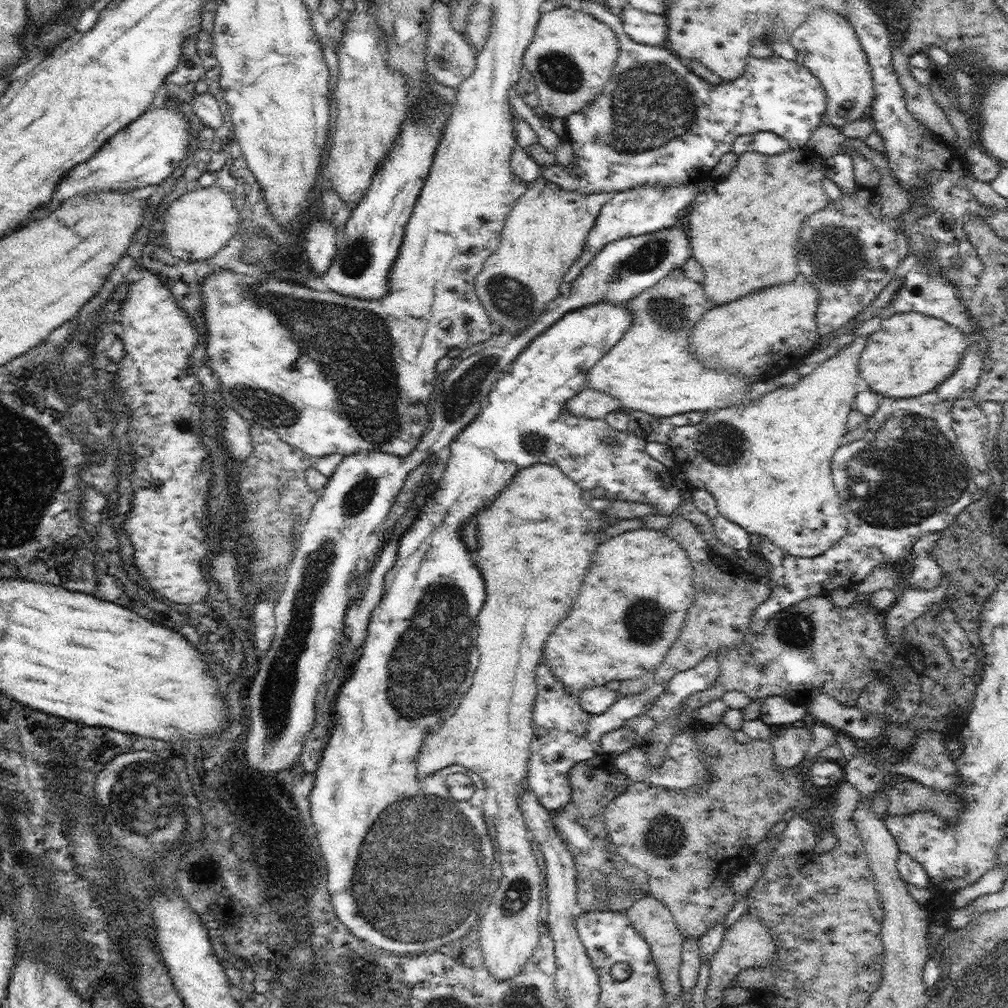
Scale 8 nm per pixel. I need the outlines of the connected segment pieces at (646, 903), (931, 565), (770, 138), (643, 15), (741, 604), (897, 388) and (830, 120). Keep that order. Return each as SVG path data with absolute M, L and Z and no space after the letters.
M650 894L640 895L640 898L636 899L625 913L630 919L630 924L648 941L653 961L656 963L656 967L658 967L660 981L662 981L668 1004L673 1003L678 997L683 995L679 971L685 936L677 928L670 909Z
M940 533L922 536L914 544L911 552L913 571L909 574L911 588L916 590L931 590L939 585L943 570L936 565L936 557L932 557L932 545L939 540Z
M764 131L754 134L745 134L734 140L731 152L737 156L744 155L744 152L758 152L764 155L782 154L788 152L790 145L788 141L778 134Z
M628 6L620 12L625 34L636 43L649 46L663 46L666 42L668 24L664 15Z
M675 515L670 526L664 531L688 553L688 559L694 567L694 602L688 609L686 622L680 630L678 640L668 649L664 660L650 673L635 679L621 680L615 692L616 699L631 694L644 694L653 684L669 682L679 672L694 668L711 652L720 647L737 646L752 643L756 634L748 632L750 619L755 610L766 598L771 596L771 588L761 577L745 571L742 566L728 562L718 555L706 542L696 526Z
M908 312L908 314L894 314L888 320L882 320L882 328L874 334L870 334L866 350L860 358L860 370L862 385L868 386L881 397L890 398L908 398L908 396L920 396L926 394L928 390L934 390L936 386L940 386L950 374L956 372L956 368L960 366L962 358L967 353L966 348L969 344L964 342L964 334L950 326L948 322L928 316L928 314L916 314L916 312Z
M816 8L814 14L810 14L792 34L789 42L797 53L795 61L807 66L824 88L827 102L825 123L841 128L869 112L874 100L873 77L866 53L846 18L834 10Z

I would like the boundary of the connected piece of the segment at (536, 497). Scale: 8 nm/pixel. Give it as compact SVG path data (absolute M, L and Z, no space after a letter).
M544 463L519 470L496 496L495 502L478 510L475 519L478 520L478 550L474 556L485 582L485 601L477 618L479 665L473 683L456 712L435 733L424 739L417 765L418 776L422 780L448 769L452 764L461 764L474 776L484 779L488 795L495 797L498 815L492 819L500 853L496 854L497 873L489 879L491 894L476 928L478 948L488 973L498 981L504 981L518 977L534 954L540 938L539 916L543 901L540 894L544 878L532 853L531 835L519 807L519 796L528 779L531 755L532 713L538 692L535 670L544 660L544 643L568 616L590 568L592 554L596 554L594 550L600 544L600 532L610 528L611 521L602 512L588 507L582 487L568 478L560 467Z

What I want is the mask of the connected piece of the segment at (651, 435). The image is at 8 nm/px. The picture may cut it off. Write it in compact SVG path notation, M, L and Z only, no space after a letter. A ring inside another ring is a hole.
M626 410L629 418L627 430L645 438L647 441L667 444L669 434L677 427L700 422L708 412L674 414L672 416L654 416L638 410Z

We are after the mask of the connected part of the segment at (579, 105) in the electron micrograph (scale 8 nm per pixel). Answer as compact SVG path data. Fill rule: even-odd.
M564 5L541 14L532 42L523 56L523 65L536 84L539 106L552 118L564 119L569 114L581 112L603 90L604 84L610 80L614 71L619 53L618 38L604 22L599 22L590 14L584 14L580 10L571 10Z

